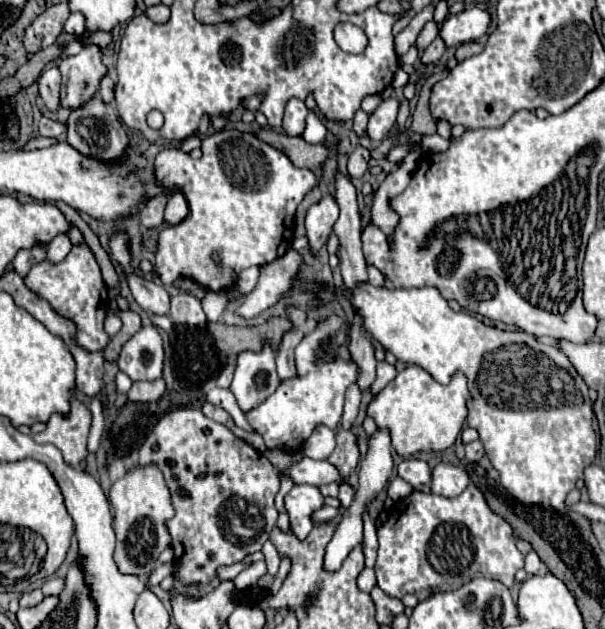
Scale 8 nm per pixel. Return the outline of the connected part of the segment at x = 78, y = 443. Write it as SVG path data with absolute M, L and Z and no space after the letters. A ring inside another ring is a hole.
M74 401L70 415L68 417L52 415L46 429L34 435L34 441L56 445L62 451L66 465L78 469L88 455L86 439L90 433L90 423L92 423L90 409L84 403Z

